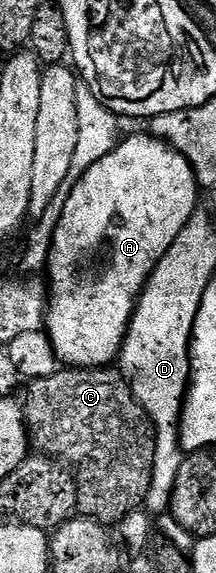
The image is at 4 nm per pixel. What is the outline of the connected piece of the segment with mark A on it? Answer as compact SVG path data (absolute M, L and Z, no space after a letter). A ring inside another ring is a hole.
M148 132L145 133L139 134L138 137L127 138L126 136L105 158L99 159L86 171L79 179L78 185L71 191L67 205L63 209L63 217L55 229L47 266L47 296L49 298L47 332L57 352L58 362L69 367L99 369L112 366L118 360L121 344L124 343L125 334L129 331L129 320L133 317L133 311L137 307L137 298L145 290L145 284L149 282L149 277L155 271L159 259L163 259L163 255L167 255L168 249L175 243L176 236L183 230L193 213L199 209L197 176L194 175L193 168L189 166L187 159L183 159L183 155L179 155L179 151L175 151L157 137Z

